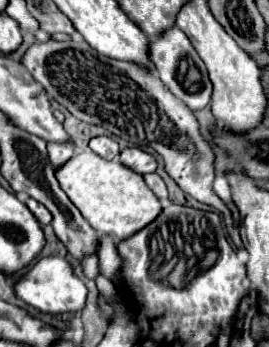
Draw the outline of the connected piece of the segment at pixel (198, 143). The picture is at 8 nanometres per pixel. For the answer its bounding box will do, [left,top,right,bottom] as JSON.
[22,38,242,248]

